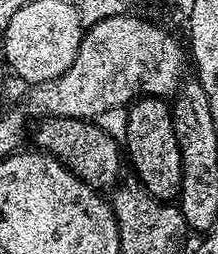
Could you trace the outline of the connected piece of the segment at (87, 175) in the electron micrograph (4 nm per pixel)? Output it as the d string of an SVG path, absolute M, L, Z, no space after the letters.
M43 118L40 123L35 130L34 145L42 153L53 155L97 191L110 191L120 181L118 178L123 166L125 170L125 154L120 139L109 136L109 132L99 127L98 121L86 118Z

